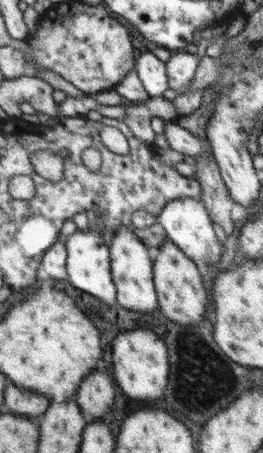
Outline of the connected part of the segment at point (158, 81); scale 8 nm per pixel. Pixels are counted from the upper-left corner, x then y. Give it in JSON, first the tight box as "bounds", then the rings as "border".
{"bounds":[135,51,169,97],"border":[[[150,51],[140,53],[135,71],[150,97],[162,97],[169,88],[165,62]]]}

